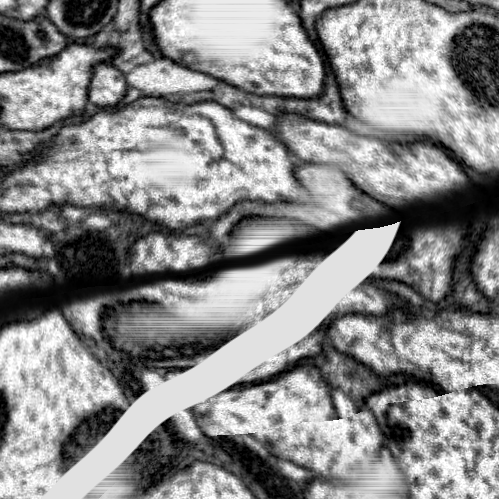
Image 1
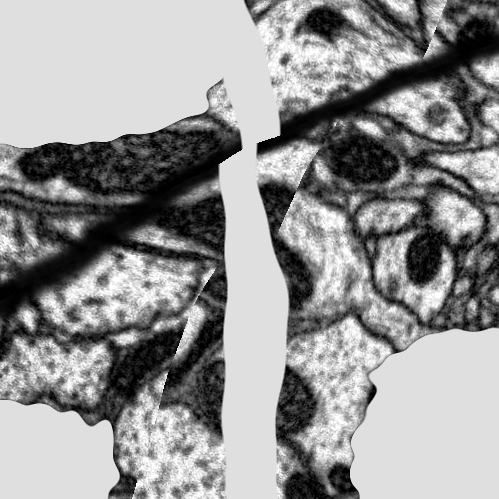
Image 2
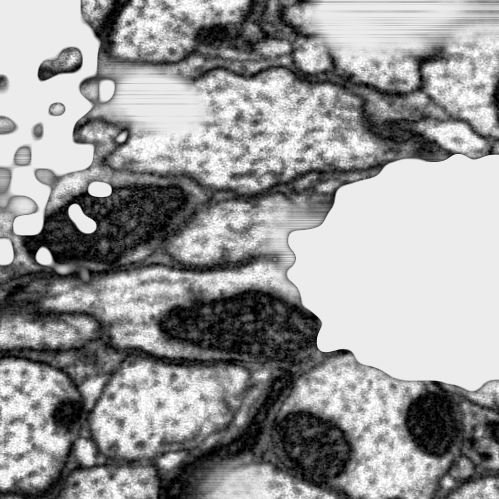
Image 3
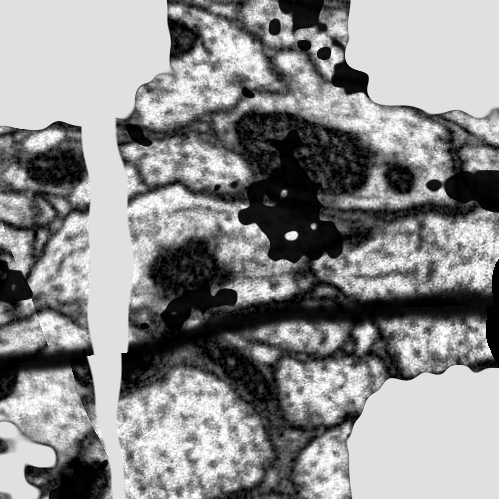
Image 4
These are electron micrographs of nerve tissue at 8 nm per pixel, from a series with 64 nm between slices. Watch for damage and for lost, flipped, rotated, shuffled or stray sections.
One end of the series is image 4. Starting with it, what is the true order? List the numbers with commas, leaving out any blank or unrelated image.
4, 2, 1, 3

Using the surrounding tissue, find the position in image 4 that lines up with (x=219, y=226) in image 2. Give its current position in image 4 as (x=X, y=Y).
(x=201, y=270)

